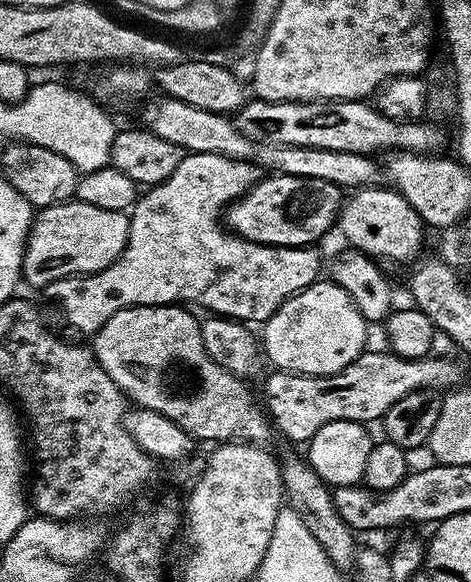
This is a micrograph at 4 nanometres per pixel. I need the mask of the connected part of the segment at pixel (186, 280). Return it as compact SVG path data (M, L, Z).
M183 153L172 176L149 187L134 203L130 214L130 235L124 252L114 263L95 274L72 274L68 278L57 278L45 286L44 294L62 309L72 329L87 336L97 334L105 322L112 320L115 312L127 310L130 306L182 303L191 307L203 306L211 315L237 318L239 322L247 324L266 323L293 294L319 281L318 269L322 266L322 258L314 246L265 246L230 232L222 234L223 227L217 210L221 211L235 198L242 197L259 177L259 167L253 162L236 160L223 154Z

